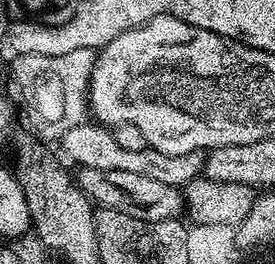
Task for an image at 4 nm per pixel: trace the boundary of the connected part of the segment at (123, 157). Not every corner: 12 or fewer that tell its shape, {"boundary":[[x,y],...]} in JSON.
{"boundary":[[99,123],[70,127],[59,148],[80,169],[134,171],[183,187],[203,152],[126,151]]}

